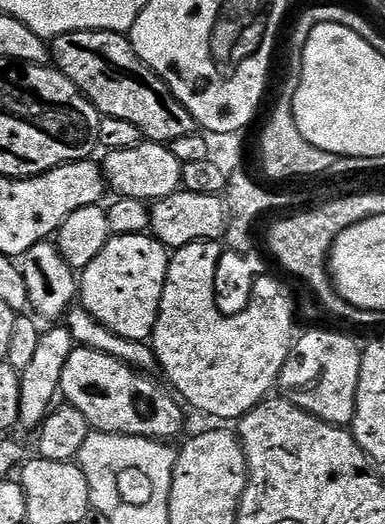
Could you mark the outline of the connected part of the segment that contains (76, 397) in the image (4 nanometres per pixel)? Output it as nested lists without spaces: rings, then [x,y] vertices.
[[[80,346],[65,363],[59,388],[66,405],[77,408],[77,412],[81,412],[85,420],[89,420],[92,431],[175,440],[171,438],[177,437],[183,430],[184,407],[170,393],[167,395],[155,380],[113,356],[105,356],[105,352]]]

